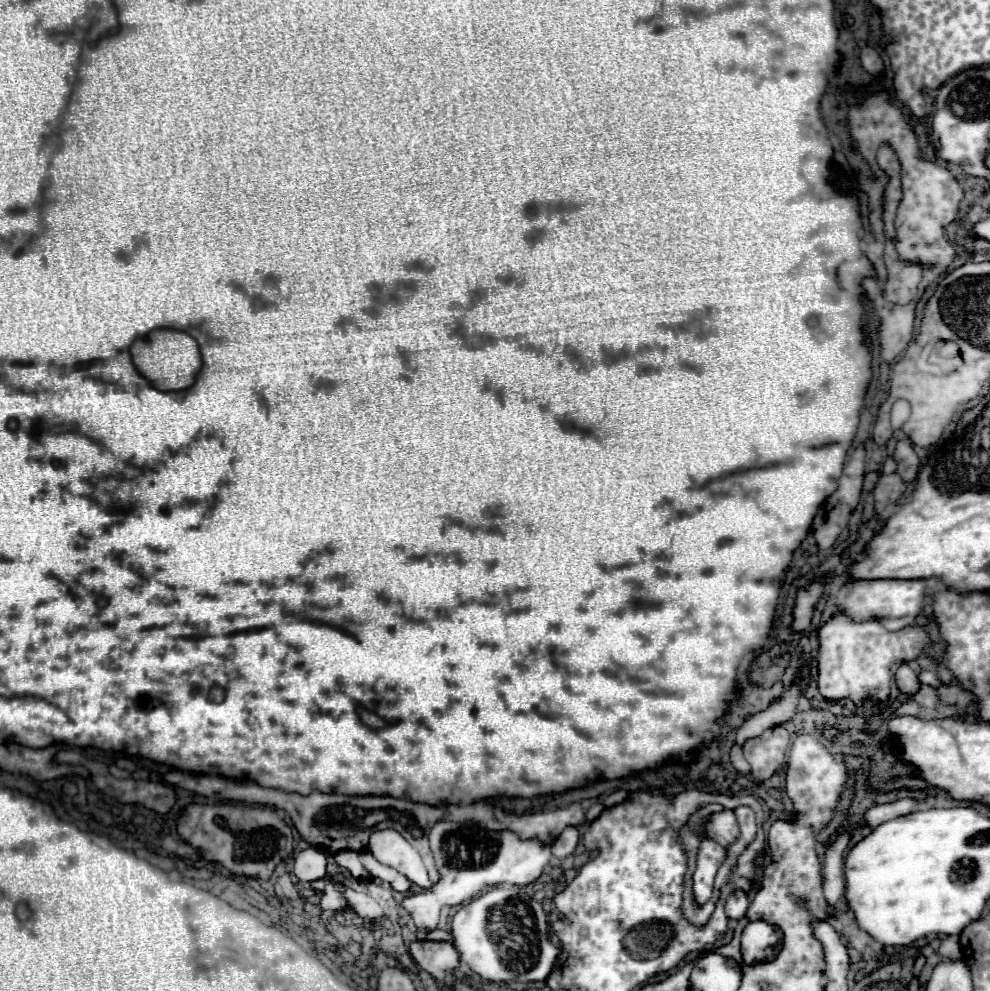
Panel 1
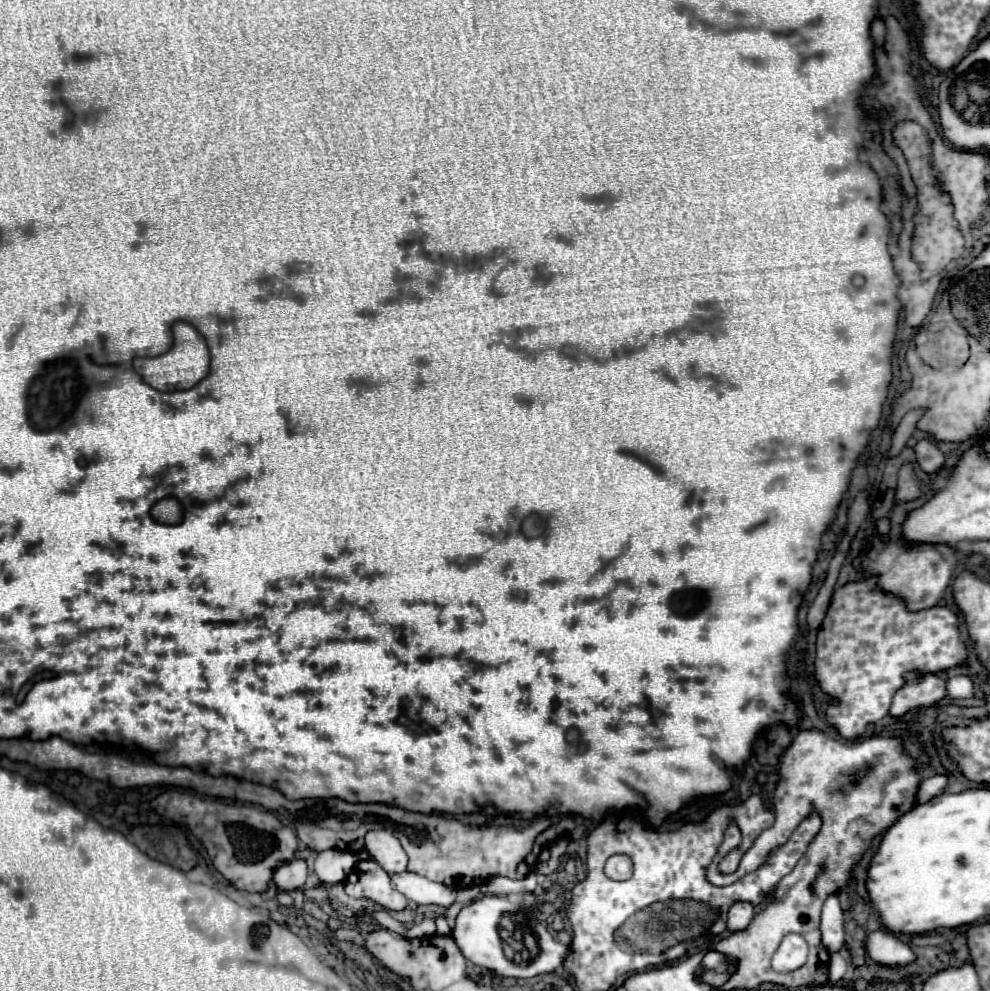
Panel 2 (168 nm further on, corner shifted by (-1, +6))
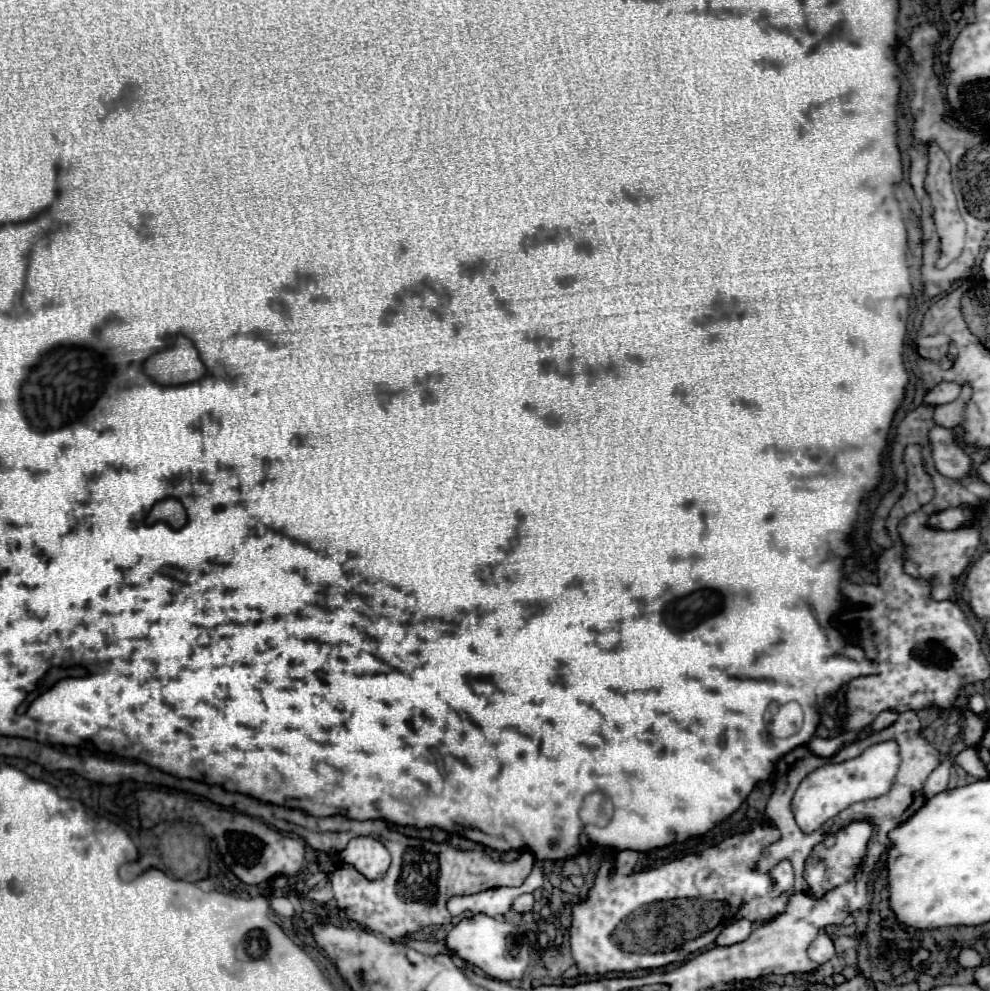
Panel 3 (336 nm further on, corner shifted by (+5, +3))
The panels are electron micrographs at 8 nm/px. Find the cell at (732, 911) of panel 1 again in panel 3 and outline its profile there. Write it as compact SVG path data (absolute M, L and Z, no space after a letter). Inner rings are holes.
M741 918L741 920L735 920L731 924L727 924L721 934L717 936L717 944L719 946L731 946L731 944L737 944L737 942L743 942L753 930L753 924L747 920L747 918Z

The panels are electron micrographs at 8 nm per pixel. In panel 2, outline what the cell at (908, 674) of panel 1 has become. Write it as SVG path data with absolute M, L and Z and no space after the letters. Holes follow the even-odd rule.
M909 673L905 675L905 679L907 679L905 687L901 687L901 691L895 693L893 705L889 709L889 715L895 719L919 707L933 707L947 697L947 687L943 677L937 677L937 675L919 677Z

